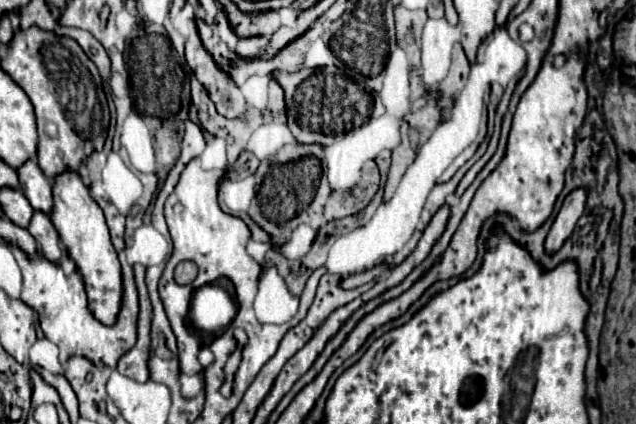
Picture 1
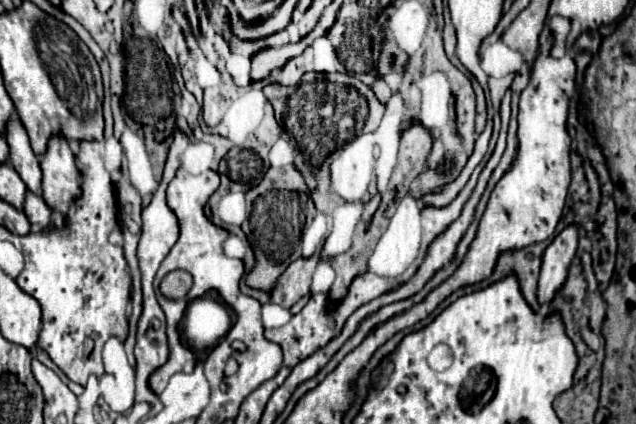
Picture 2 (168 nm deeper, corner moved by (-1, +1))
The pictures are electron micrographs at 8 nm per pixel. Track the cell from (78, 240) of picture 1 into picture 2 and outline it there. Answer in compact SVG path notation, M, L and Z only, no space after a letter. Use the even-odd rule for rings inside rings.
M54 134L40 156L42 168L42 196L48 206L68 212L72 200L80 194L80 172L76 158L64 134Z

